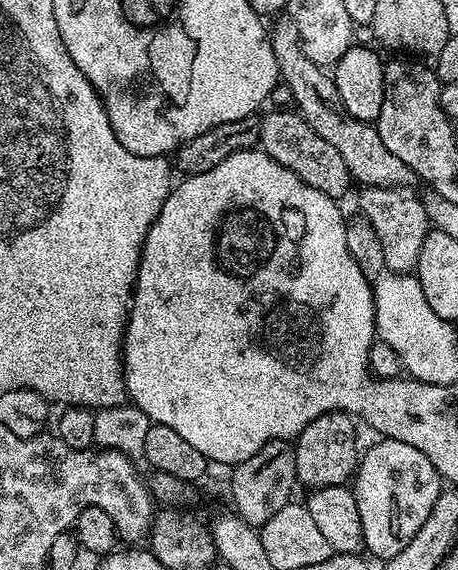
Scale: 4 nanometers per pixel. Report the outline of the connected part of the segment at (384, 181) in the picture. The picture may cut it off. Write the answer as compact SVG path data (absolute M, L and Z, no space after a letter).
M287 16L278 17L274 22L277 23L271 26L269 39L275 52L275 64L280 81L289 89L296 113L300 114L303 120L307 120L307 124L311 124L311 128L315 128L315 132L319 132L319 136L327 140L327 144L332 144L339 156L343 156L343 164L347 164L350 179L354 183L361 182L362 187L412 187L415 175L411 168L407 168L407 164L403 164L399 156L387 152L387 144L383 144L374 123L355 120L355 116L347 112L347 107L343 105L343 100L339 96L339 88L335 88L333 83L332 73L315 65L311 56L307 56L303 40L299 36L299 28L295 28L295 24Z

